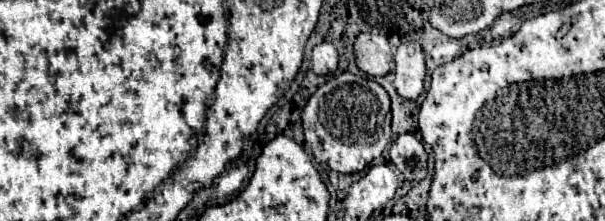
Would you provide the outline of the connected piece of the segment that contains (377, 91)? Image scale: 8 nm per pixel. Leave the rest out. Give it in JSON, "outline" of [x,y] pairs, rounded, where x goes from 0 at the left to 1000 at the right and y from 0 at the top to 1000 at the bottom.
{"outline":[[[567,326],[537,380],[531,380],[521,425],[511,443],[507,480],[501,489],[501,588],[504,588],[504,643],[514,661],[514,688],[527,742],[544,751],[554,778],[564,787],[590,787],[600,778],[617,715],[630,706],[633,679],[646,643],[646,462],[636,398],[630,398],[623,371],[587,344],[580,326]]]}

